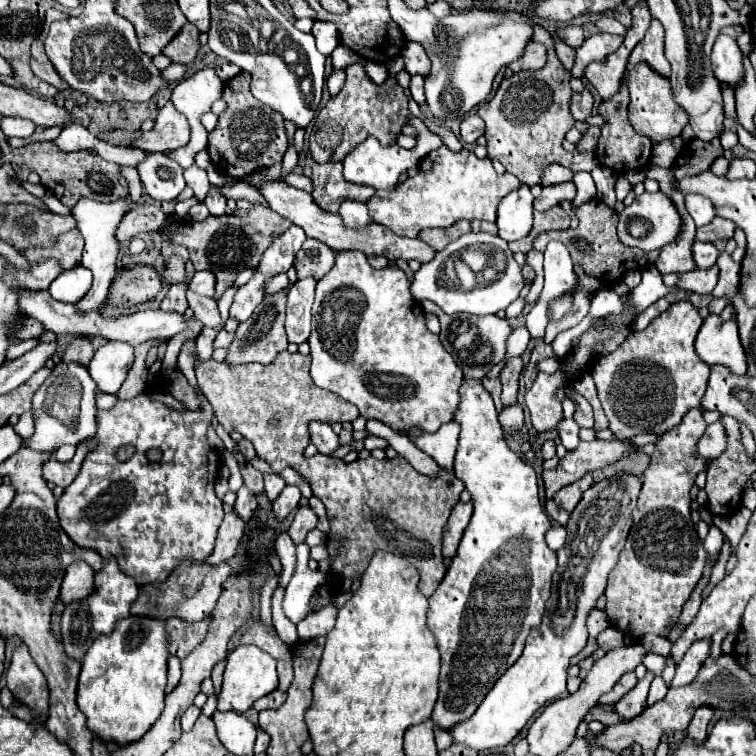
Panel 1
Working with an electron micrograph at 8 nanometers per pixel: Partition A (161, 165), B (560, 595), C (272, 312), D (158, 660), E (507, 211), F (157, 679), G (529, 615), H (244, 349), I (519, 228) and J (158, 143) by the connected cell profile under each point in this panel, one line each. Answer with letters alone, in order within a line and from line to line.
A
B
C H
D F
E I
G
J

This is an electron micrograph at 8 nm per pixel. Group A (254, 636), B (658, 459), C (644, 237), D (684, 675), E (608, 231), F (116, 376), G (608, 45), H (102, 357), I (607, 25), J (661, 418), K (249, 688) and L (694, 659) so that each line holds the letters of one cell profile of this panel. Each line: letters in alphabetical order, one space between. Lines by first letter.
A
B
C
D L
E
F H
G
I
J
K

